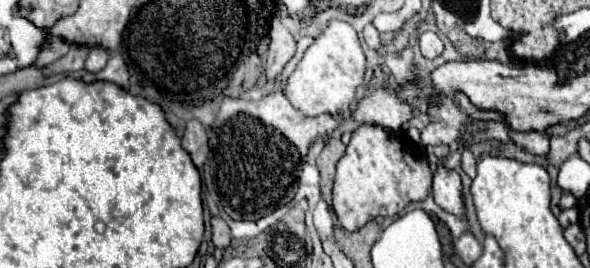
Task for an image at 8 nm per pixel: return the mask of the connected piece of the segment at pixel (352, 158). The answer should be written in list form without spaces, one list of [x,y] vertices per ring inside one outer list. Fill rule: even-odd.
[[[361,125],[359,129],[353,131],[347,151],[337,163],[337,173],[333,181],[333,211],[345,231],[351,231],[351,233],[359,231],[365,223],[377,217],[395,217],[403,213],[409,203],[419,203],[427,199],[431,191],[431,177],[433,175],[429,169],[429,161],[425,157],[423,159],[413,157],[409,151],[403,149],[401,141],[395,135],[387,133],[385,129],[375,125]]]

